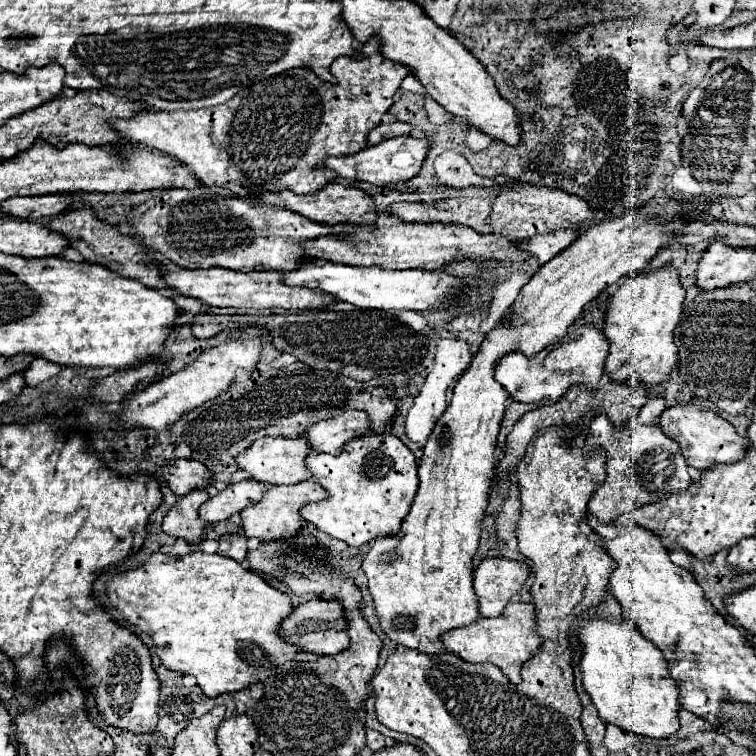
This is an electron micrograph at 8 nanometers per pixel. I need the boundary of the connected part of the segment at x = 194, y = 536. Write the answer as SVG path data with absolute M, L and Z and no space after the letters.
M193 490L177 500L177 504L165 514L163 530L175 538L185 538L191 544L197 544L203 536L205 524L201 524L197 510L209 498L205 490Z

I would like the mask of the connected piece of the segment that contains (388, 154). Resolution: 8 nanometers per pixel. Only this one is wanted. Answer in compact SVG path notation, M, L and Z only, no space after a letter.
M399 136L393 140L385 140L377 146L367 146L355 154L349 154L349 156L325 158L323 168L335 172L337 178L343 178L349 182L369 182L375 186L389 186L389 184L403 182L403 180L417 176L421 162L427 156L427 150L429 150L429 140L425 140L425 138L419 140L413 136Z

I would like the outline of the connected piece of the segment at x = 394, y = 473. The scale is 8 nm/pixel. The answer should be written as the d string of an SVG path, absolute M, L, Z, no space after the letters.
M365 434L353 438L337 456L309 454L305 466L327 492L327 498L301 506L301 516L317 530L349 546L363 546L377 536L399 532L401 520L409 512L417 492L417 458L393 434Z

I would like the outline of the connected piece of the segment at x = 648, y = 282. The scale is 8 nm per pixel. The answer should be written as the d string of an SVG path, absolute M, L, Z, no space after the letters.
M671 264L633 274L609 298L605 314L605 336L611 342L605 372L617 380L641 380L645 384L661 384L669 378L677 364L677 346L673 344L673 330L679 324L685 302L685 288L679 282L679 272Z

